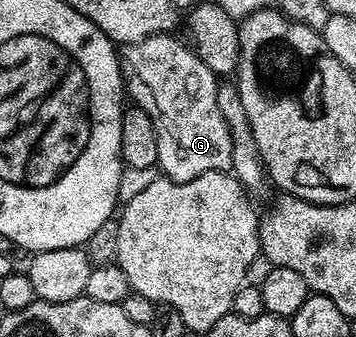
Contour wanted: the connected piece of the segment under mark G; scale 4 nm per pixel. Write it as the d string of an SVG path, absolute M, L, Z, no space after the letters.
M173 34L150 35L139 43L128 43L121 48L118 64L122 70L122 82L127 96L132 98L133 106L144 109L148 117L152 117L152 125L156 129L156 149L158 150L158 167L165 178L173 183L192 181L204 173L213 171L230 171L232 165L232 137L224 116L216 103L216 95L220 84L219 76L213 75L200 61L193 47L173 39Z

